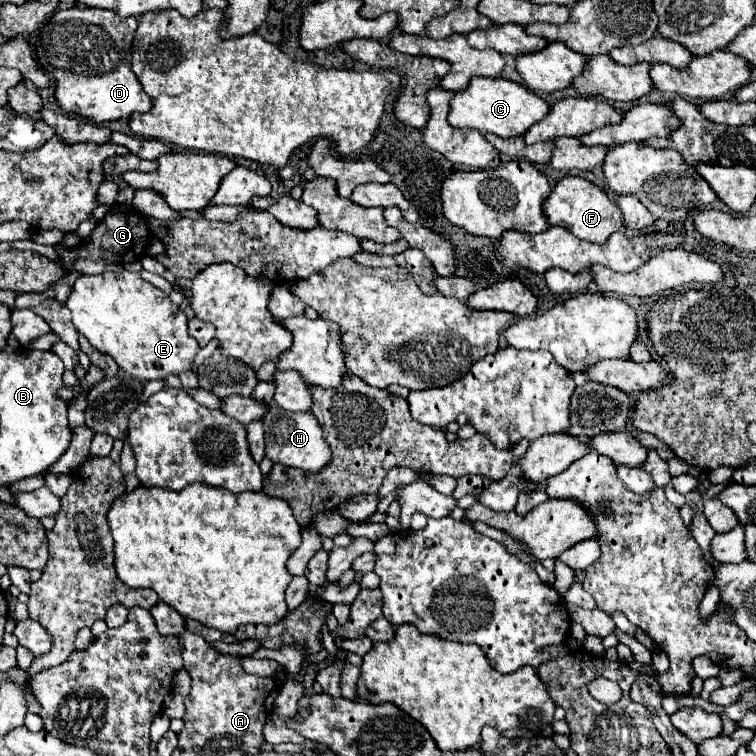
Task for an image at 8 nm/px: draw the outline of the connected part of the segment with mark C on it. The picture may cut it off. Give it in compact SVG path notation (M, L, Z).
M473 77L469 85L457 91L449 105L449 125L455 129L477 129L499 137L521 137L533 123L549 113L549 105L519 83L501 77Z

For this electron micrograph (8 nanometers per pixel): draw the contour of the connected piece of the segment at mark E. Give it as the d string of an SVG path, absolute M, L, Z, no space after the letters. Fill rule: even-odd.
M123 269L123 271L107 271L103 275L79 275L65 305L71 309L73 325L77 327L79 333L85 335L95 349L99 349L105 355L111 355L123 371L127 371L133 377L139 377L141 381L167 379L169 375L189 371L193 357L199 351L199 343L187 333L185 313L177 305L173 305L163 291L143 281L139 273Z

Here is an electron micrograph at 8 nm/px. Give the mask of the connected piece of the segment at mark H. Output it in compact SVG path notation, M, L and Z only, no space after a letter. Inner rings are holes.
M273 405L261 421L263 421L263 431L265 431L265 457L269 457L273 463L281 463L287 467L299 467L303 471L321 471L325 463L329 463L331 449L311 411L289 413Z

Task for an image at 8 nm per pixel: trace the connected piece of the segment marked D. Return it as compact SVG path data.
M73 7L65 11L55 11L41 27L35 43L35 55L39 65L55 81L55 99L67 113L85 117L93 123L107 123L117 119L127 119L131 113L145 113L151 109L151 99L145 95L141 83L131 71L131 43L135 37L137 19L117 17L107 9Z

